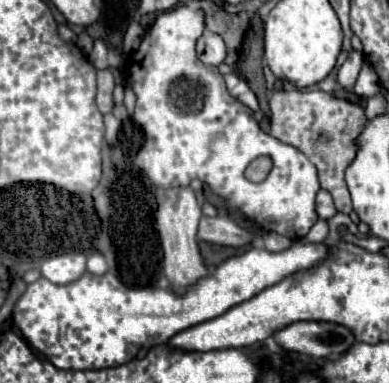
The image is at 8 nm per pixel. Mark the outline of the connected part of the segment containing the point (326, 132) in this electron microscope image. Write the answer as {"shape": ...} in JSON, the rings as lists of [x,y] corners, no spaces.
{"shape":[[[276,90],[270,98],[270,110],[272,110],[270,134],[280,142],[298,148],[304,156],[308,156],[308,160],[318,170],[320,186],[332,194],[338,212],[350,214],[352,200],[344,180],[344,172],[356,158],[358,152],[356,140],[368,122],[364,108],[350,100],[336,98],[334,94],[324,90],[308,90],[308,92]]]}

